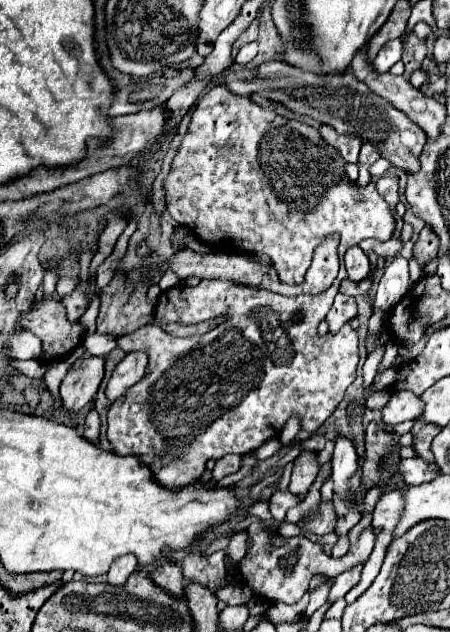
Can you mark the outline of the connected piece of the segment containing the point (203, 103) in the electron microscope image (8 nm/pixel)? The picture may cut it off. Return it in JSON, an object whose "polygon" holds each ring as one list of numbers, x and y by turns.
{"polygon":[[214,86,212,90,208,90,200,102,194,108,192,120,188,124,188,134,182,138,182,144,172,160,172,168,170,174,164,178,164,192,166,192,166,210,178,224,185,226,190,232,196,234,200,240,208,242,214,248,220,250,232,250,240,252,240,254,268,254,274,260,274,268,280,276,280,280,284,284,298,284,303,281,304,274,308,270,312,262,312,254,314,248,330,234,330,232,338,232,340,234,340,258,344,258,346,250,350,246,356,246,362,238,378,238,378,240,390,240,394,234,394,216,390,214,388,204,380,198,380,194,374,188,374,182,370,182,364,188,356,188,354,182,348,182,346,178,346,162,340,158,340,154,336,154,332,150,332,146,328,146,328,142,322,140,320,132,316,128,310,128,306,124,300,124,296,120,286,120,274,112,262,110,258,104,254,104,250,98,236,98,234,94,228,94,228,90,224,90,224,86]]}

